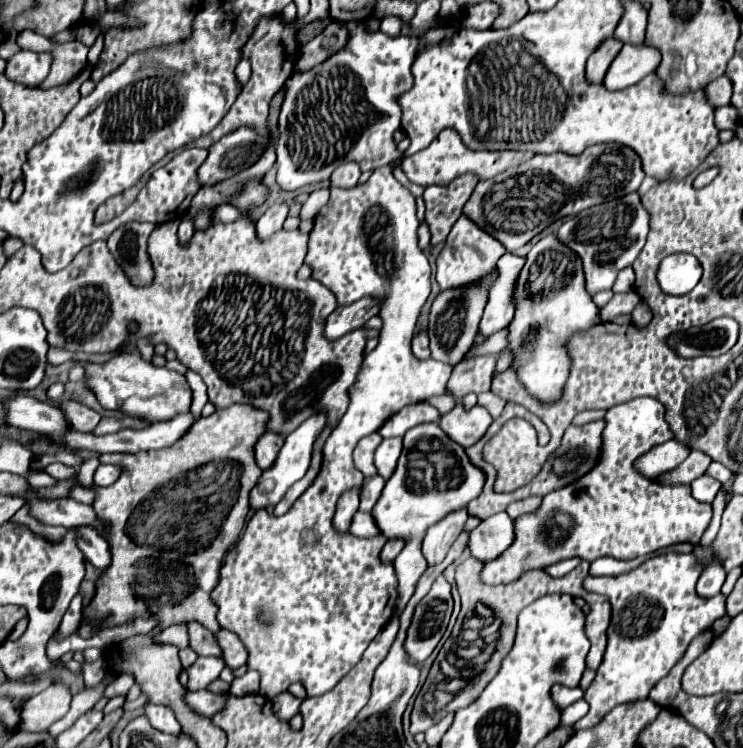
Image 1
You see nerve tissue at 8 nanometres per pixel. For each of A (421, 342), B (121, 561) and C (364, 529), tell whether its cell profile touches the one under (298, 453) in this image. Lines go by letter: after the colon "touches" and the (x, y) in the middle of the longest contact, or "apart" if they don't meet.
A: apart
B: touches (251, 490)
C: apart

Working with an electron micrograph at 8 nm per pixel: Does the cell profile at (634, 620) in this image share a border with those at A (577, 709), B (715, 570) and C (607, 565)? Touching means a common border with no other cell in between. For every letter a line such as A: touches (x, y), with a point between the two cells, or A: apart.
A: touches (586, 713)
B: touches (698, 593)
C: touches (618, 573)

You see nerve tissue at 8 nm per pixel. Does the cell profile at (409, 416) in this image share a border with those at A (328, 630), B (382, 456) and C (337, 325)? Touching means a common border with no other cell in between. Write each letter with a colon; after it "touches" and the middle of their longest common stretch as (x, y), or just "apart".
A: touches (400, 409)
B: touches (392, 437)
C: apart

